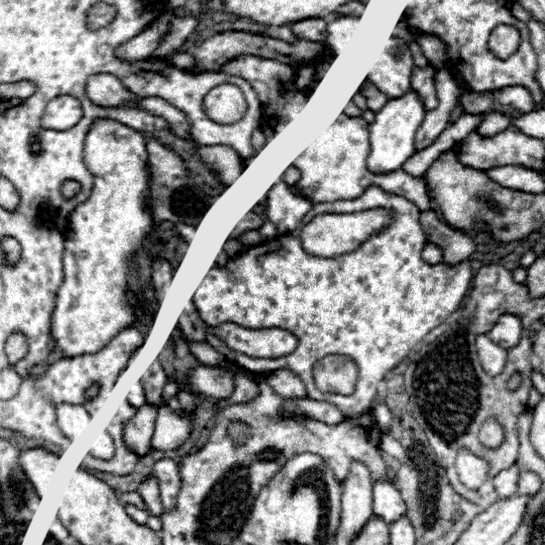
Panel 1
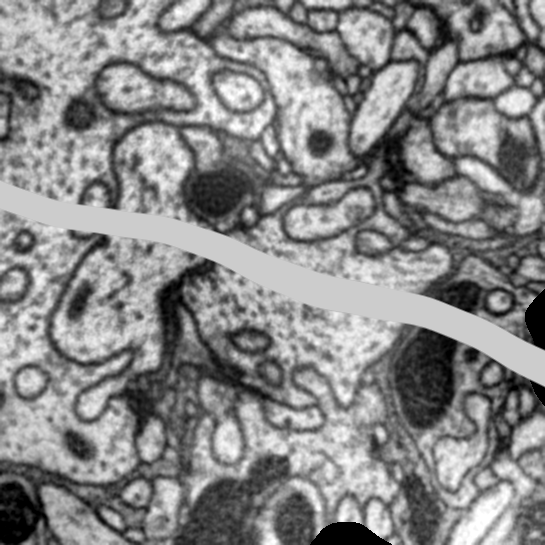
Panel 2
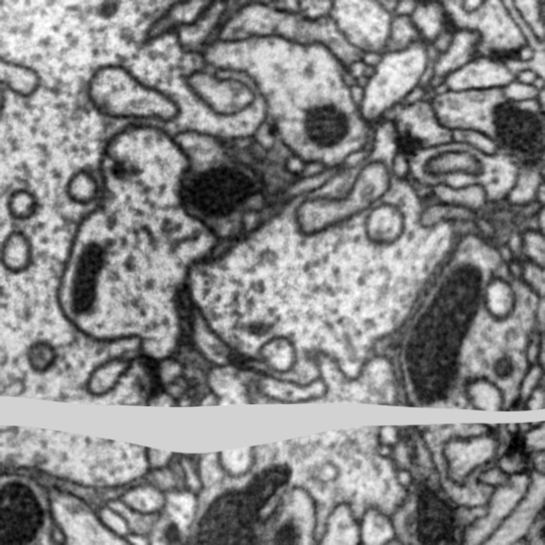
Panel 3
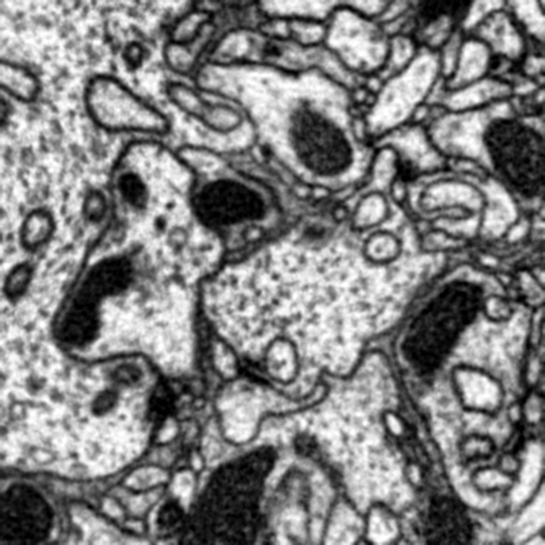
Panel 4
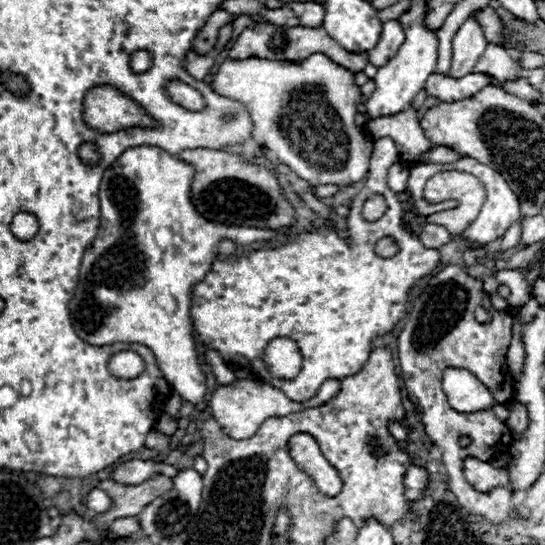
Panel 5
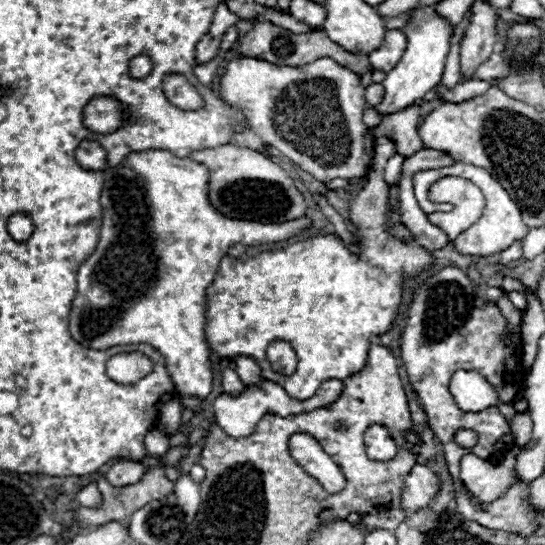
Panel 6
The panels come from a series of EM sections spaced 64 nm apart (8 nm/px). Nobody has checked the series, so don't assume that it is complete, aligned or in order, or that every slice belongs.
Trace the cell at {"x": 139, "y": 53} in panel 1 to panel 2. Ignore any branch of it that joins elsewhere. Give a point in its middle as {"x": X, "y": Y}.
{"x": 191, "y": 6}

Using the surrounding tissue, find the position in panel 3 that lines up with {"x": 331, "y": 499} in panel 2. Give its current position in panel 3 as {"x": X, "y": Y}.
{"x": 326, "y": 502}

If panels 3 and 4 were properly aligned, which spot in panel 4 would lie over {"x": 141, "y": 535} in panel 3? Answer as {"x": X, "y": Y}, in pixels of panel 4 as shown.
{"x": 143, "y": 516}

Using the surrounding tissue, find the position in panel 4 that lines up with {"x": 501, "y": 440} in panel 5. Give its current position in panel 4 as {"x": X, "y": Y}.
{"x": 508, "y": 441}

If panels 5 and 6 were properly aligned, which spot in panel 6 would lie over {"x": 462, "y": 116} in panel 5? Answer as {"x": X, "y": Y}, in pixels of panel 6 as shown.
{"x": 466, "y": 121}

